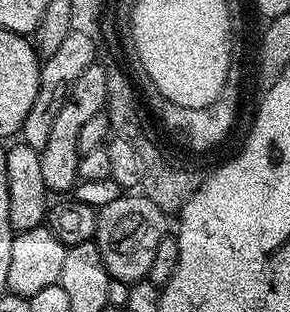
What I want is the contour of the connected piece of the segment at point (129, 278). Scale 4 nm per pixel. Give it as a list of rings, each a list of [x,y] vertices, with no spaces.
[[[125,194],[115,198],[109,205],[104,205],[96,213],[96,235],[94,242],[102,254],[102,262],[106,266],[109,276],[114,280],[121,280],[127,284],[135,284],[136,281],[145,279],[150,265],[154,262],[154,253],[158,251],[158,242],[162,242],[164,236],[169,235],[169,217],[154,202],[150,202],[143,194]]]

